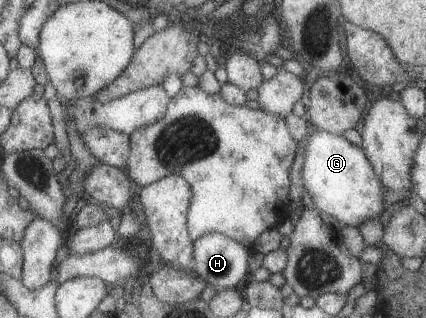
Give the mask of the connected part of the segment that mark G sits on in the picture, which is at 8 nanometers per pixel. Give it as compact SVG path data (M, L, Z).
M313 129L305 144L302 185L312 198L317 212L336 218L340 225L357 227L361 222L379 217L384 210L383 188L363 147L345 140L341 135Z

